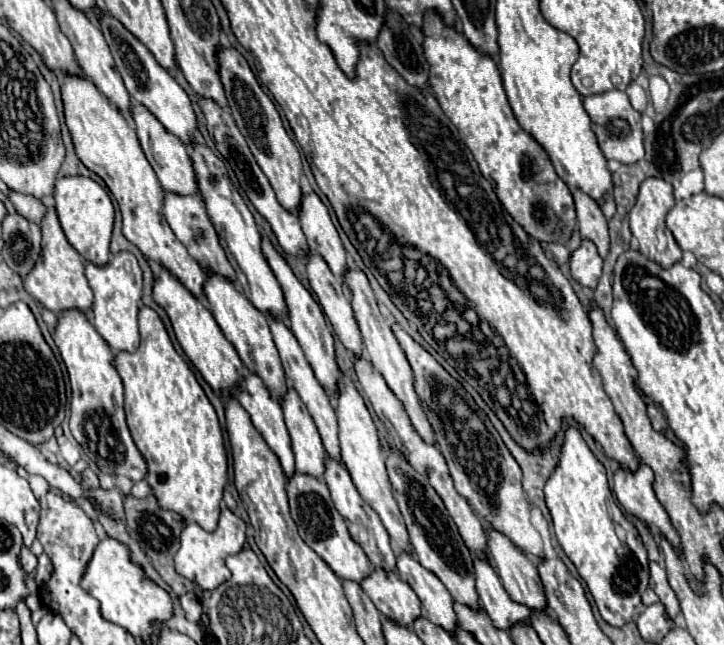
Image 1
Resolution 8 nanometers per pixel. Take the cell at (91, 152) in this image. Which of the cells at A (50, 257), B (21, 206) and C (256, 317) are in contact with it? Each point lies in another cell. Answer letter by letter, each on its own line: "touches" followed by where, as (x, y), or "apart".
A: apart
B: apart
C: touches (203, 287)

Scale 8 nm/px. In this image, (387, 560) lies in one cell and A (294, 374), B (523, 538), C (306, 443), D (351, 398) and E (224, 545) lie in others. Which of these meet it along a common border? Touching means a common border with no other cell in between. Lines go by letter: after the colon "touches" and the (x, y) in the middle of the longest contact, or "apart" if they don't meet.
A: touches (335, 460)
B: apart
C: touches (324, 468)
D: touches (371, 508)
E: apart

